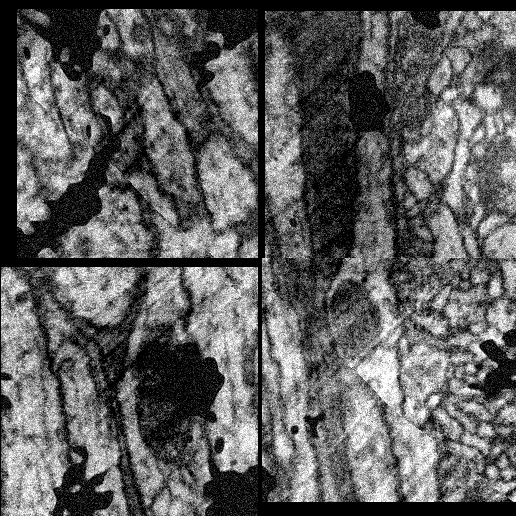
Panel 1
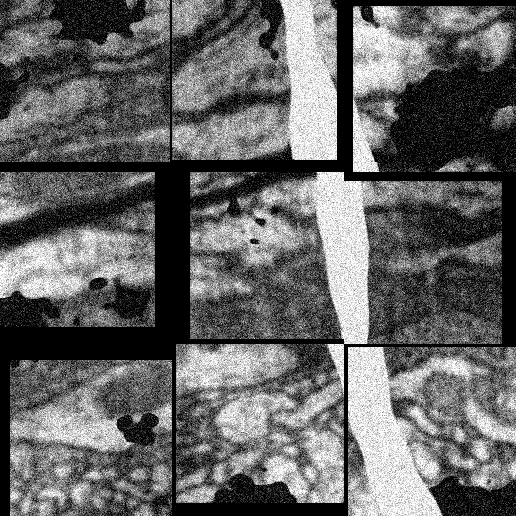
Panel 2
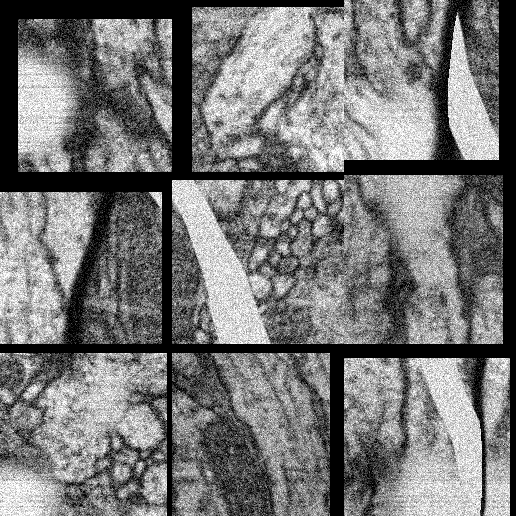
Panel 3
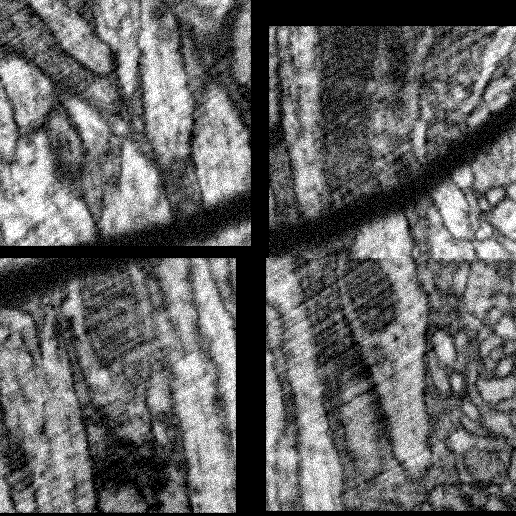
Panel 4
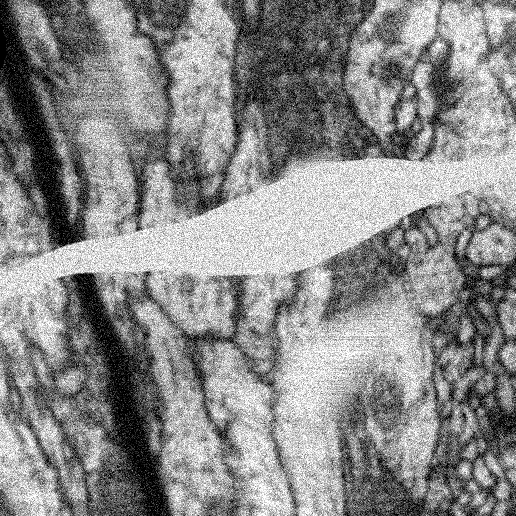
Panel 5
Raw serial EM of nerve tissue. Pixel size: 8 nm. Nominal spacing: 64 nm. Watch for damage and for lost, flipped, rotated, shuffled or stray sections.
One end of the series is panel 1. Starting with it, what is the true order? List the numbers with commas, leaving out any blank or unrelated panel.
1, 4, 2, 5, 3

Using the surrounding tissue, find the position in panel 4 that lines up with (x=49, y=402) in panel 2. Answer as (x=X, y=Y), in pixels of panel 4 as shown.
(x=380, y=374)

